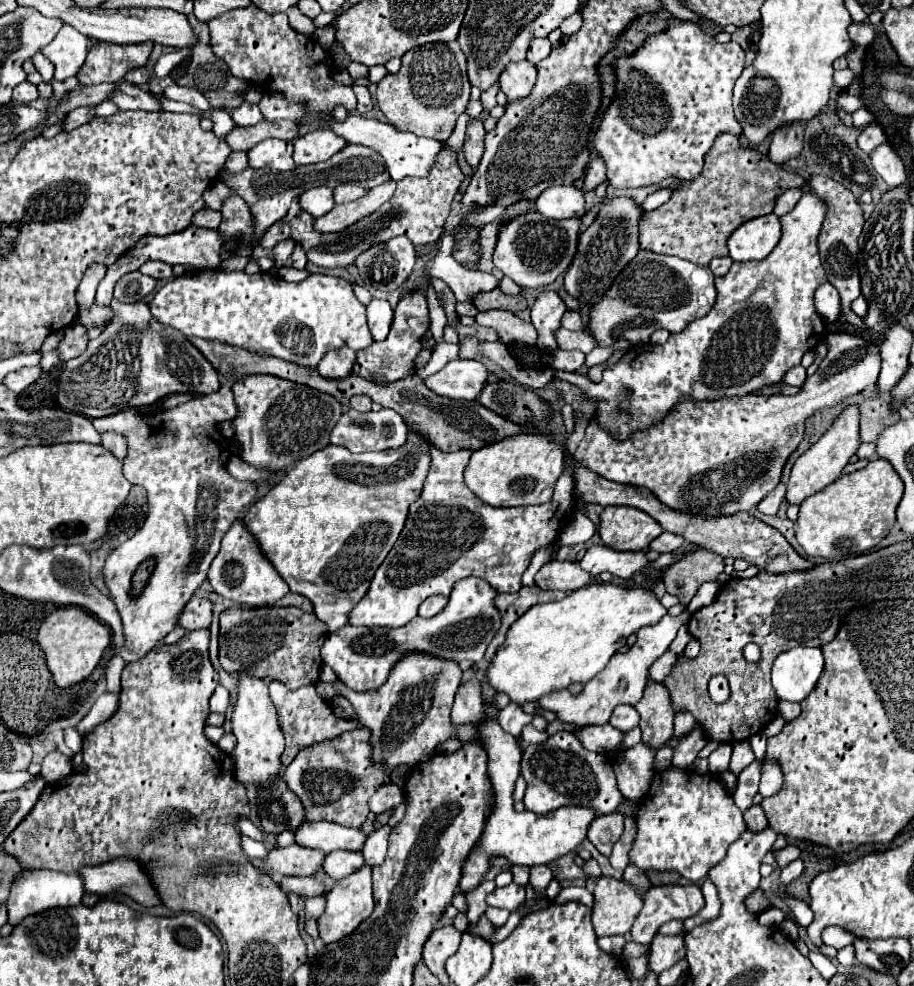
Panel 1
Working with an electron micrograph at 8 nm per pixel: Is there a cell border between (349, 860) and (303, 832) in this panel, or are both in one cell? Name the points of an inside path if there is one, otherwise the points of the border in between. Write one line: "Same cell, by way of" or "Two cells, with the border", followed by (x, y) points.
Two cells, with the border (326, 854), (338, 850), (361, 851)

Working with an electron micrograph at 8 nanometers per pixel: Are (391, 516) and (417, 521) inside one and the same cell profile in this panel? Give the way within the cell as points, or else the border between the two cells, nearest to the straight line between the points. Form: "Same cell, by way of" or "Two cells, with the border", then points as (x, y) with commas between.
Two cells, with the border (377, 569), (398, 541), (399, 535), (405, 526), (410, 506), (419, 500), (430, 468)

